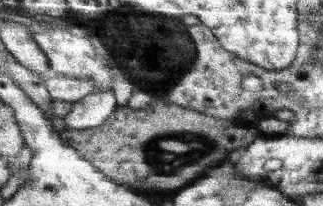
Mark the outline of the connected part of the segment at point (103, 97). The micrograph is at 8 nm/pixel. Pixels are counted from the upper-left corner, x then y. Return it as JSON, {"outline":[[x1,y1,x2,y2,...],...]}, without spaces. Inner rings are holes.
{"outline":[[97,91,73,103,73,108,63,119,68,129,87,129,100,126,118,108,113,91]]}

